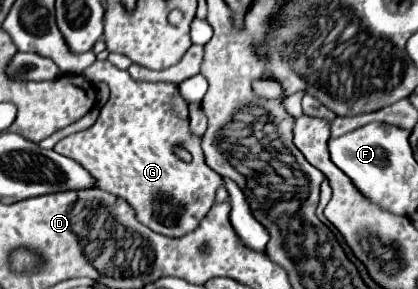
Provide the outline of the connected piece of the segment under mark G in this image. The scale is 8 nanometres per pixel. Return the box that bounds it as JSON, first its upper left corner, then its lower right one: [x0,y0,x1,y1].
[54,60,222,238]

